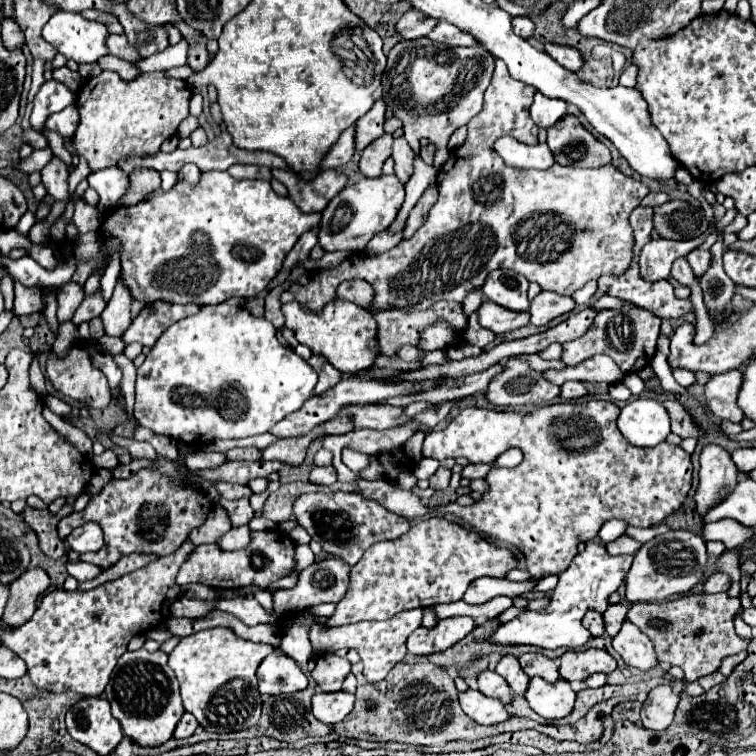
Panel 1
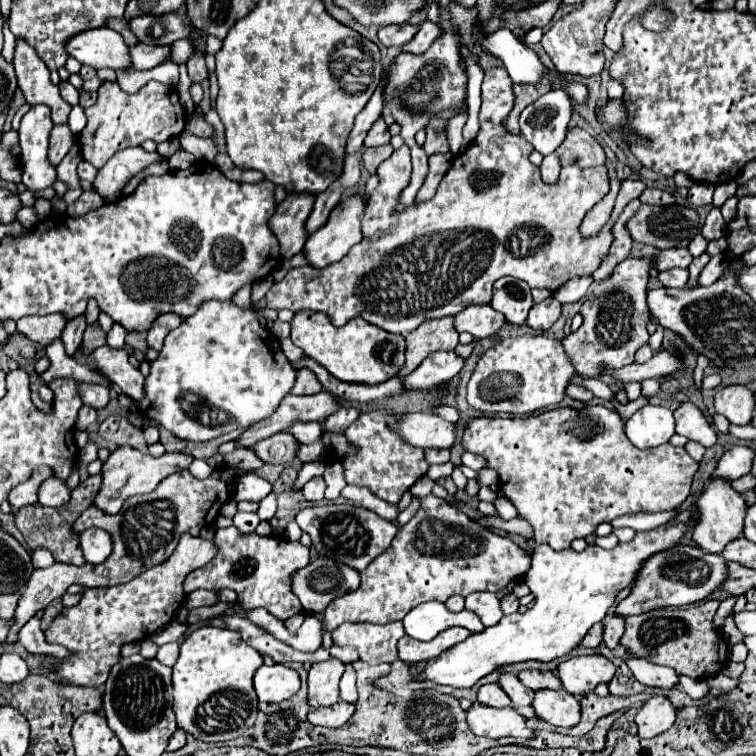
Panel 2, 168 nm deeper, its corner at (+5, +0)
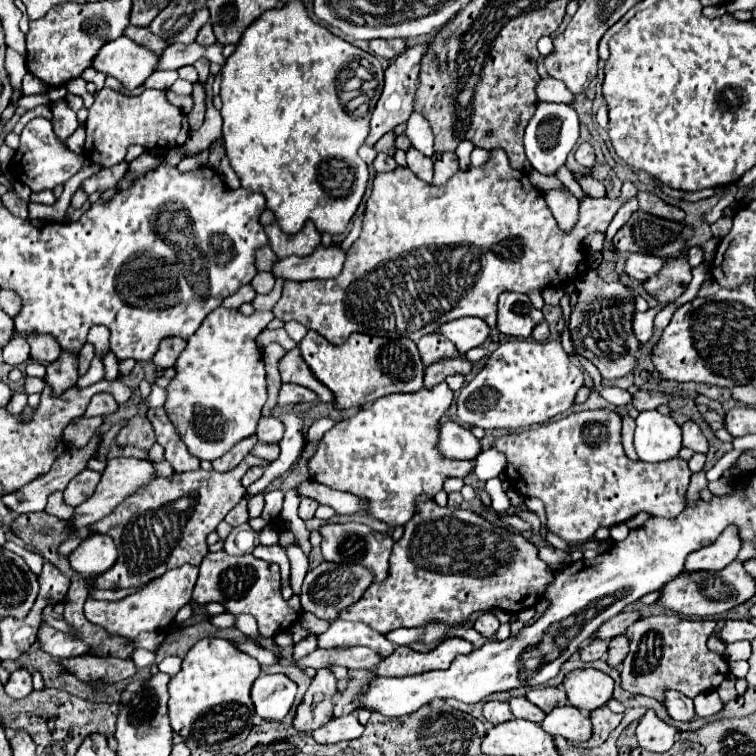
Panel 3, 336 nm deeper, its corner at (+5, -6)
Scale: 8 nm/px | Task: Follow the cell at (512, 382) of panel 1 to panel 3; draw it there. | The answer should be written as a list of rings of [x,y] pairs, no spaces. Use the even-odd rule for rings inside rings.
[[[558,322],[558,336],[548,340],[548,342],[536,342],[536,340],[510,340],[506,344],[500,344],[488,358],[486,366],[482,372],[478,372],[458,394],[456,400],[456,414],[458,420],[464,426],[480,426],[484,430],[494,430],[494,428],[506,428],[506,430],[518,430],[518,428],[530,428],[534,424],[542,424],[552,420],[558,414],[568,412],[568,408],[574,404],[576,392],[584,384],[582,370],[570,362],[568,354],[562,348],[560,334],[564,328],[560,328]]]

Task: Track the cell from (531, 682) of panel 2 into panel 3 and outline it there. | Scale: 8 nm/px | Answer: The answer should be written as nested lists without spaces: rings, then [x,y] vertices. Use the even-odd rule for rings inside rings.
[[[532,688],[532,690],[528,690],[526,698],[532,704],[536,704],[540,710],[544,710],[546,714],[550,710],[554,710],[556,706],[566,706],[568,704],[568,698],[566,698],[562,688]]]

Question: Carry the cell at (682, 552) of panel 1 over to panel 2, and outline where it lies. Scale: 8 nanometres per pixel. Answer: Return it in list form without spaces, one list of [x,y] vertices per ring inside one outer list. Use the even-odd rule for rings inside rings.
[[[674,544],[668,550],[656,552],[644,560],[638,570],[630,594],[614,608],[618,616],[642,614],[654,608],[666,606],[686,606],[692,602],[700,602],[708,598],[726,578],[726,560],[720,554],[708,554],[698,546],[690,544]]]

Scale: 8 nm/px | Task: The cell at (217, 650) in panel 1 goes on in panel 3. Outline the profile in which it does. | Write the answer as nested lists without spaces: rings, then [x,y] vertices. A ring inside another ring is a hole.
[[[204,638],[196,642],[182,660],[182,670],[168,684],[168,716],[172,730],[190,746],[202,750],[220,752],[244,742],[254,726],[250,688],[258,676],[258,660],[236,650],[232,642],[222,638]]]

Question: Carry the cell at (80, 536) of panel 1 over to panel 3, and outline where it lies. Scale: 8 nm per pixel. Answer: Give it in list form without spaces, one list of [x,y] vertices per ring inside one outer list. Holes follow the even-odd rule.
[[[92,534],[68,556],[72,570],[80,572],[82,576],[104,574],[114,566],[116,558],[114,540],[106,534]]]

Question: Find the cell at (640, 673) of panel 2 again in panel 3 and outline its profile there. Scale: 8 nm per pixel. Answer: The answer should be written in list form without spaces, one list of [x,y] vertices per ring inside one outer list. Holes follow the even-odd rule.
[[[666,692],[666,710],[670,714],[670,718],[680,720],[680,722],[688,722],[696,718],[694,712],[694,702],[686,696],[682,696],[680,692]]]

